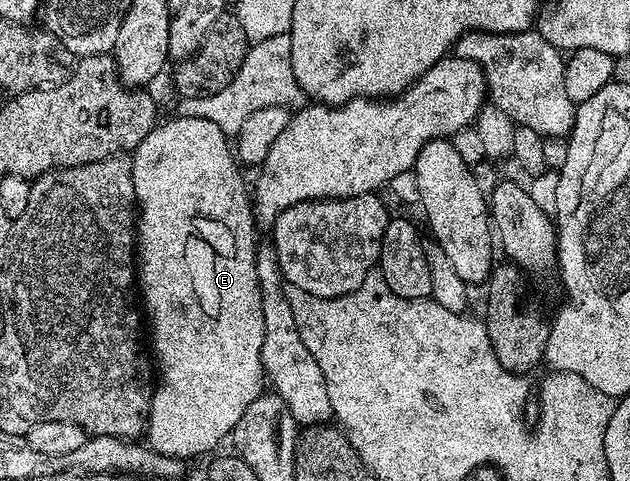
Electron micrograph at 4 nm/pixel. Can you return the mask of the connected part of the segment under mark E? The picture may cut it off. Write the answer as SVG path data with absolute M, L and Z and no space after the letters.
M178 115L172 119L154 124L131 153L137 195L135 280L147 317L147 332L153 335L151 352L159 373L143 436L159 454L185 462L188 456L212 453L212 448L232 433L243 418L243 410L263 395L261 380L263 384L266 375L261 361L261 287L255 274L259 239L250 189L245 189L230 137L214 122Z

